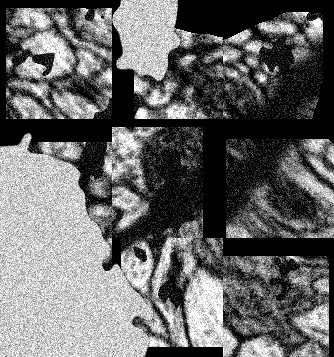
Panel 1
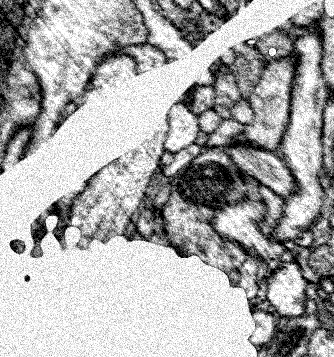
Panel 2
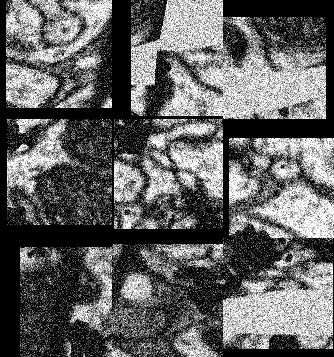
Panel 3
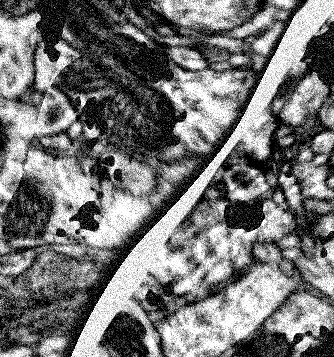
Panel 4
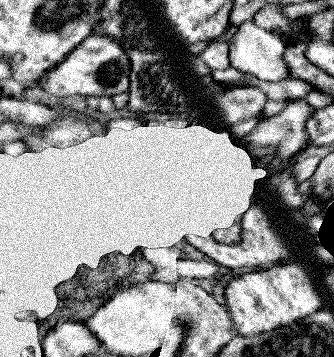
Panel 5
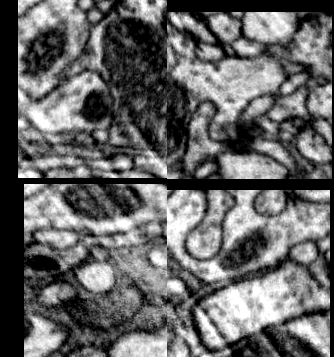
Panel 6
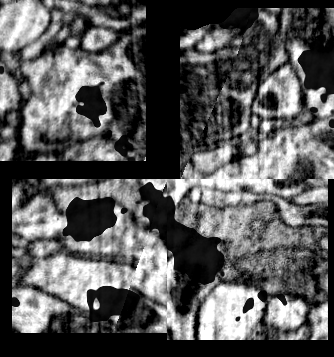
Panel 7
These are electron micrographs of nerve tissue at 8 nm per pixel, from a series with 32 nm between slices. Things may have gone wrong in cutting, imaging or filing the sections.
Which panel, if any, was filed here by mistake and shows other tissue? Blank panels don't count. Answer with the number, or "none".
2

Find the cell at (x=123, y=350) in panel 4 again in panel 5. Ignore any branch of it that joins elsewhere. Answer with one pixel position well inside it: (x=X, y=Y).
(x=209, y=323)

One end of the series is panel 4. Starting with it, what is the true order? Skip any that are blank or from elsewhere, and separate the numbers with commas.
4, 7, 1, 5, 3, 6

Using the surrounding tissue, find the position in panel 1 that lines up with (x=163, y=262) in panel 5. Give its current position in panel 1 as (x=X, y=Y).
(x=182, y=246)

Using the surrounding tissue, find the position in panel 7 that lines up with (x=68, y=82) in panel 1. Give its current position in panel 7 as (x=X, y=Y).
(x=38, y=43)

